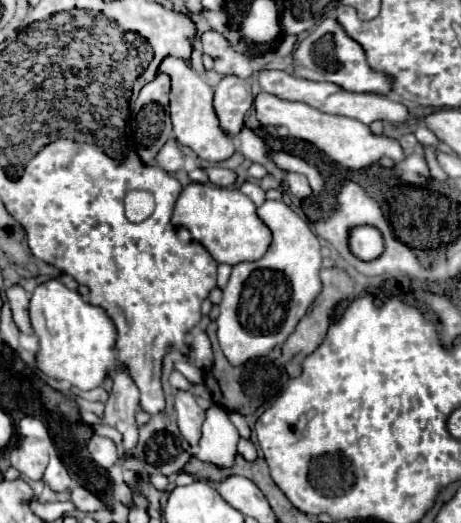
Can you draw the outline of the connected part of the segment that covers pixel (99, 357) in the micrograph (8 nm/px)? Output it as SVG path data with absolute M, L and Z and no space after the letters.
M49 279L33 291L29 315L35 335L39 337L39 369L53 379L65 379L73 387L89 391L99 387L109 371L115 369L115 325L99 307L85 303L79 291L67 289L61 281Z

